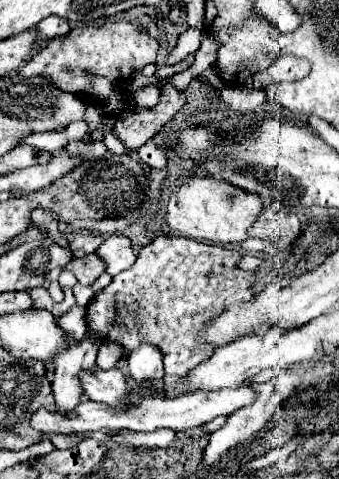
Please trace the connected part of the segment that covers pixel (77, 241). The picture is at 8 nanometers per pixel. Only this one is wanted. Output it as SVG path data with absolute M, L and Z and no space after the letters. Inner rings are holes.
M73 233L69 237L69 245L71 245L71 251L75 257L85 257L85 255L93 253L97 249L97 245L101 245L101 243L103 243L101 237L95 237L89 233Z

